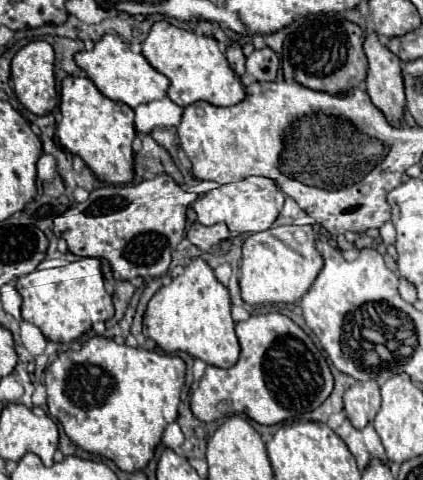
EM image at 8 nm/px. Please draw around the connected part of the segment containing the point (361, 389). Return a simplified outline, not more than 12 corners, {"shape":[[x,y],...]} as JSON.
{"shape":[[375,380],[355,382],[343,396],[355,428],[381,408]]}

